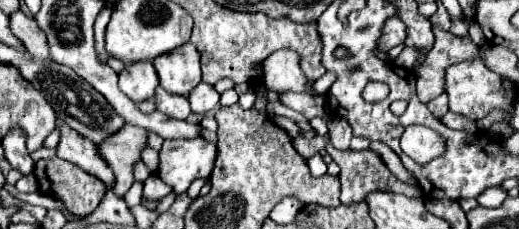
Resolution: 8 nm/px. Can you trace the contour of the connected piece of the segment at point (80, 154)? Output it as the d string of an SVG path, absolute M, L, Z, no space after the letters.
M58 124L58 128L62 130L62 138L56 148L56 154L68 162L82 166L86 172L98 176L106 186L112 186L114 174L112 174L110 166L106 166L106 162L102 162L102 158L98 158L96 144L84 136L80 136L76 130L70 130L66 124Z

